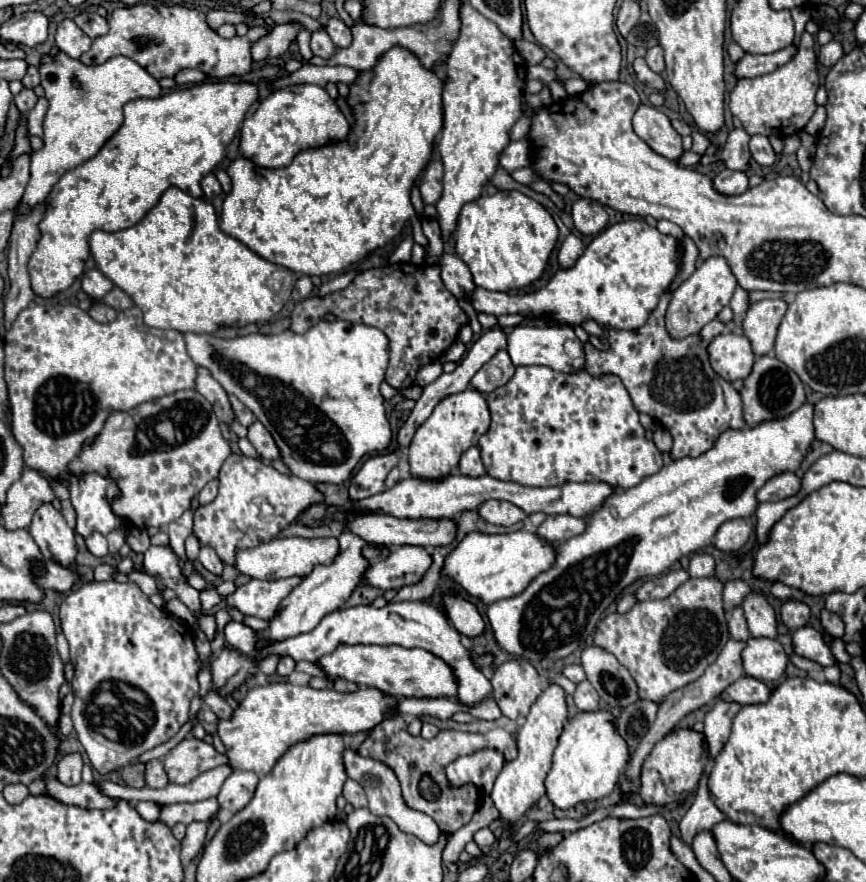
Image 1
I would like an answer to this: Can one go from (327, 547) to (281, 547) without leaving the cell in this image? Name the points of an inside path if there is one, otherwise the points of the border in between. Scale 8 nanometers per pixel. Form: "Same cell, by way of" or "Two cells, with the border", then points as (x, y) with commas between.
Same cell, by way of (304, 546)

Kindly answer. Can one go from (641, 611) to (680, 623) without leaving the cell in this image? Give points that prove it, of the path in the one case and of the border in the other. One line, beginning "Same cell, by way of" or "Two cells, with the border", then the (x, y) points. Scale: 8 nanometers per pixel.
Same cell, by way of (664, 609)

